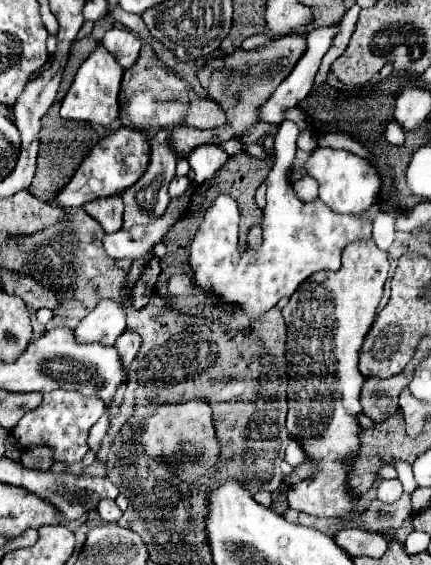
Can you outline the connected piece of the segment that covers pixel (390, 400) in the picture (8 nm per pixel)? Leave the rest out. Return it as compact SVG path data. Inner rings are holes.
M409 364L401 374L391 376L387 380L381 378L365 378L363 390L361 390L361 406L363 412L373 420L381 422L385 420L391 412L395 412L399 392L409 384L409 374L415 366Z

